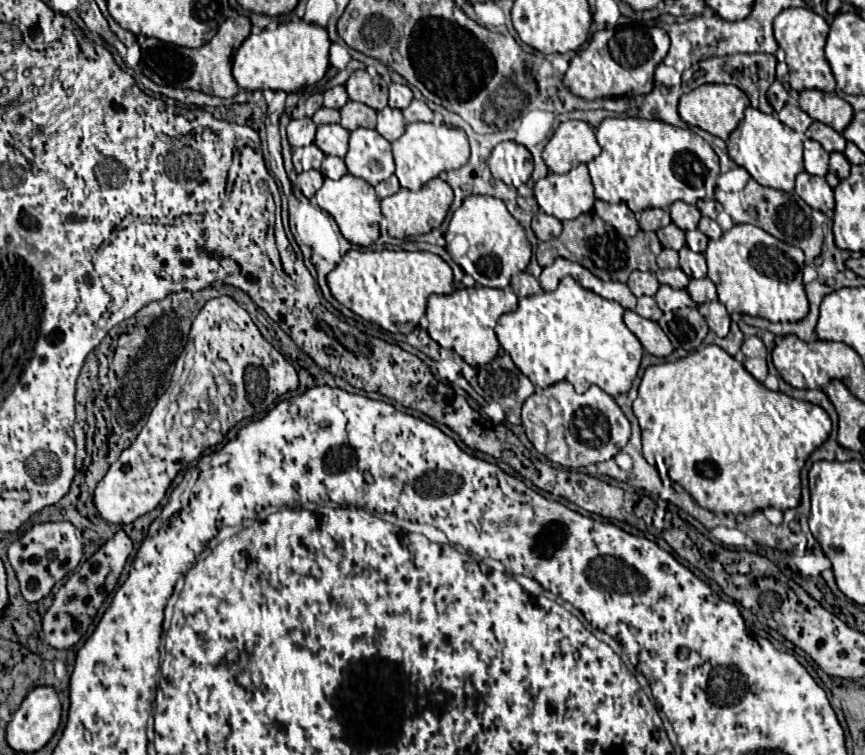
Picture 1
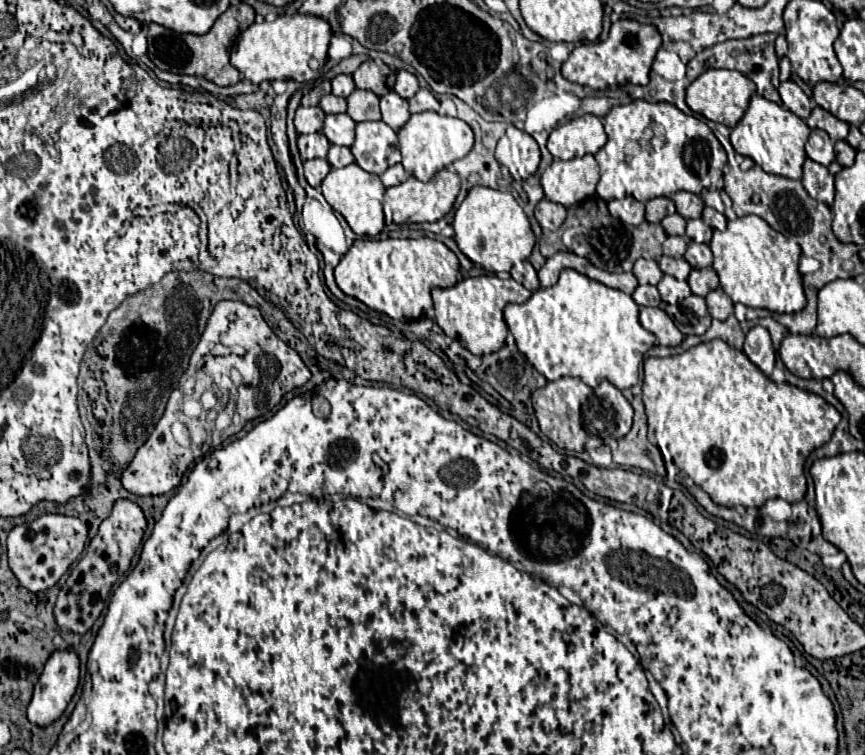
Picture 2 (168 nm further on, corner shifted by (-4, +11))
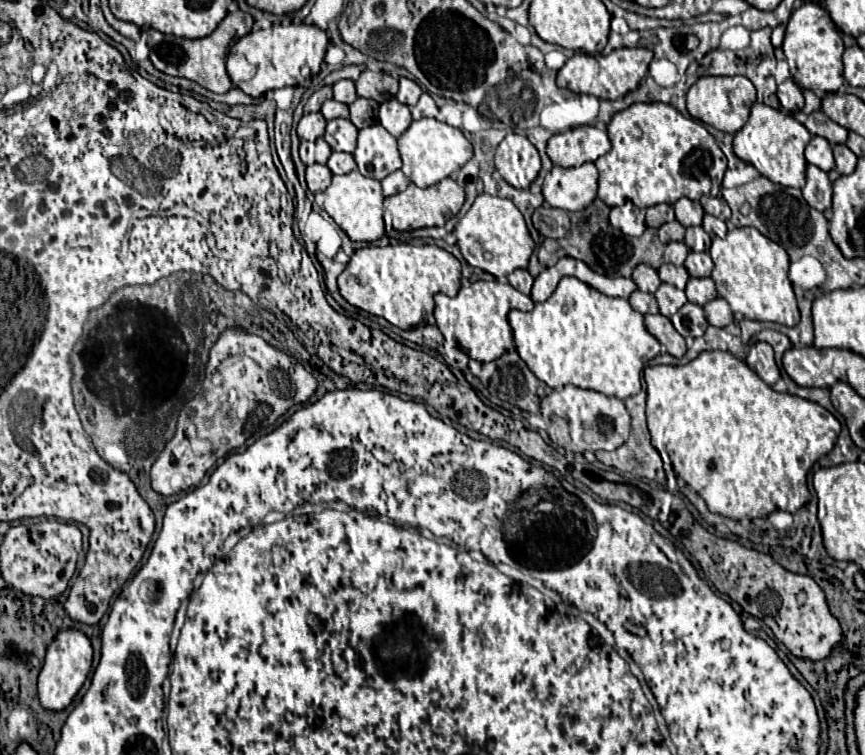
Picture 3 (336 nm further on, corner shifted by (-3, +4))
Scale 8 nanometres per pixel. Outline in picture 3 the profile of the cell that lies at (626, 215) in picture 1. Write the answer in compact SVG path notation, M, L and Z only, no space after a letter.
M625 203L625 205L611 208L609 214L610 224L625 235L642 235L646 229L646 225L643 222L646 210L641 210L642 212L637 216L634 210L635 205L633 203Z

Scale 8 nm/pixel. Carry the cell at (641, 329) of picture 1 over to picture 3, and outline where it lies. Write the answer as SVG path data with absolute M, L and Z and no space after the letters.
M645 315L645 327L647 331L671 353L673 357L685 355L685 339L675 331L673 323L663 315Z

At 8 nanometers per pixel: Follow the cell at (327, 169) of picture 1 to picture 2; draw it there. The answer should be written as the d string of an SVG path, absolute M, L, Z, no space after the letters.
M330 146L328 162L332 168L344 168L354 162L354 156L352 156L350 148L346 148L346 146Z

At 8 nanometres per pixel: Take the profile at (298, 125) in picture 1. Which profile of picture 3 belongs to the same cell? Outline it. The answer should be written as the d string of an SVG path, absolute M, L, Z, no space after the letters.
M305 113L297 125L297 135L299 135L299 139L315 141L315 139L323 137L325 125L327 125L327 121L323 119L321 113Z

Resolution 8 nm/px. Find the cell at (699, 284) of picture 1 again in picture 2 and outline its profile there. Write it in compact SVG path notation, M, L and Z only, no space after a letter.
M712 268L704 270L692 270L688 276L688 284L692 288L692 294L696 296L706 296L710 290L718 288L718 276Z

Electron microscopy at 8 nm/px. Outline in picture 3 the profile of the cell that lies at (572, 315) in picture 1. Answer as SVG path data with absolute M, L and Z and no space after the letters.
M563 277L555 293L547 301L535 303L535 309L527 313L511 311L509 325L513 329L517 353L533 371L533 375L551 389L561 389L571 383L581 389L627 399L641 391L641 371L649 359L659 355L661 349L659 341L645 329L643 315L633 311L627 299L607 297L575 277Z

